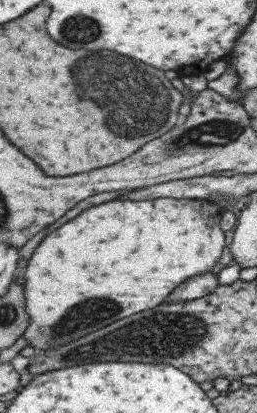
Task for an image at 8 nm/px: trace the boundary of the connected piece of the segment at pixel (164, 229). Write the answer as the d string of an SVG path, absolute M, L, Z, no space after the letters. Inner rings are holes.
M157 198L157 200L129 200L115 199L104 202L103 204L92 206L86 211L81 212L79 216L75 216L73 220L69 220L67 224L63 224L59 230L55 230L53 234L49 234L45 240L39 243L39 246L33 251L31 258L25 266L26 273L24 275L25 284L23 291L26 298L26 311L30 316L30 325L24 332L23 336L29 341L29 346L36 350L46 351L61 344L67 344L71 340L77 340L89 332L95 332L95 328L103 328L109 322L127 318L131 314L143 312L147 308L157 306L163 298L169 296L171 290L175 290L175 286L183 284L185 280L189 280L191 276L197 274L205 274L211 272L215 268L223 248L225 248L225 233L220 228L220 219L222 218L223 210L215 203L202 199L175 199L175 198Z

